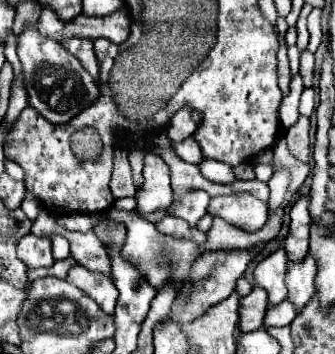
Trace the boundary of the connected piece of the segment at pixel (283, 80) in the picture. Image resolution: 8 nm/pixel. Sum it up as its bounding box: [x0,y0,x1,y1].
[278,41,290,95]

